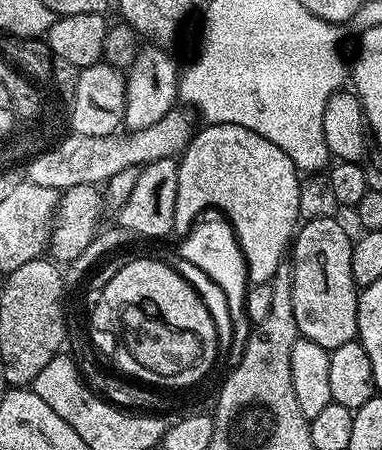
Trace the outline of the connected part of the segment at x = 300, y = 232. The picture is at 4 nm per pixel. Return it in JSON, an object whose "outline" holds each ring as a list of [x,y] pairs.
{"outline":[[[336,217],[308,219],[296,231],[291,243],[297,332],[327,351],[357,338],[359,287],[351,274],[354,239],[351,234],[349,238],[348,232],[337,221]]]}

